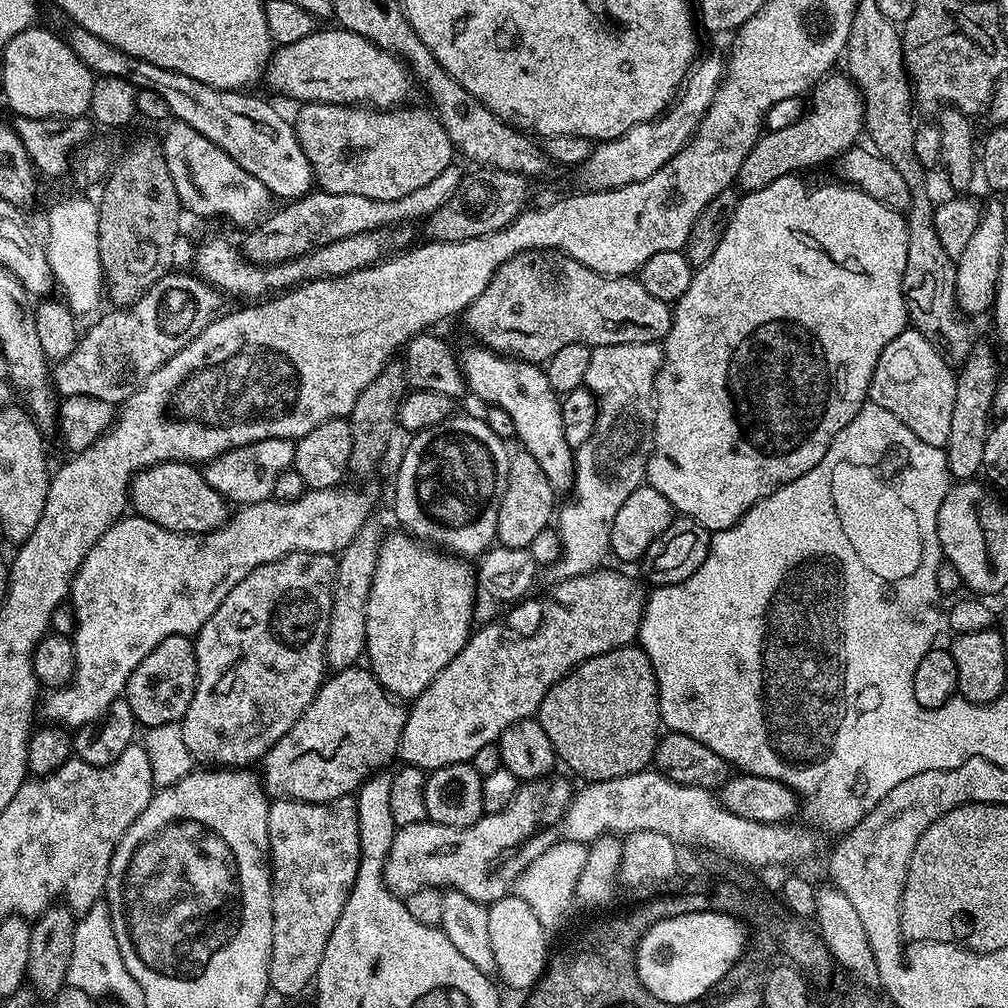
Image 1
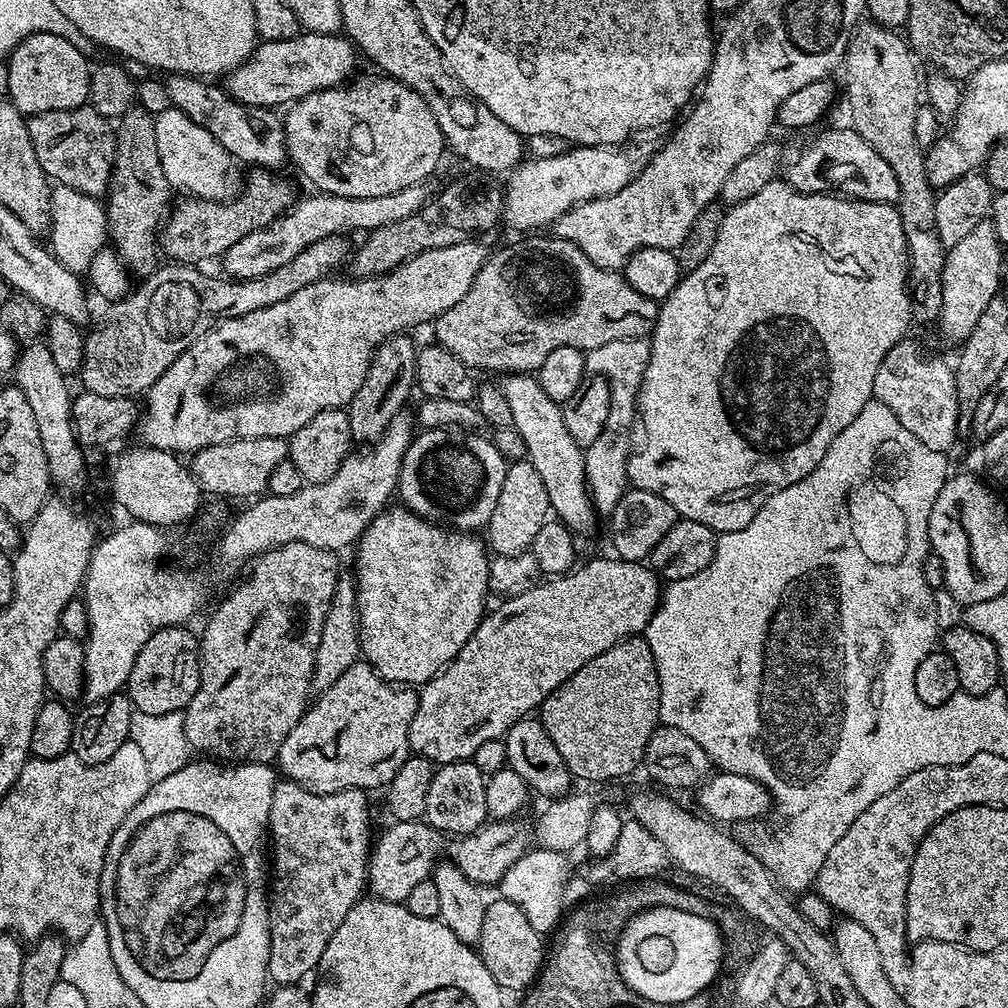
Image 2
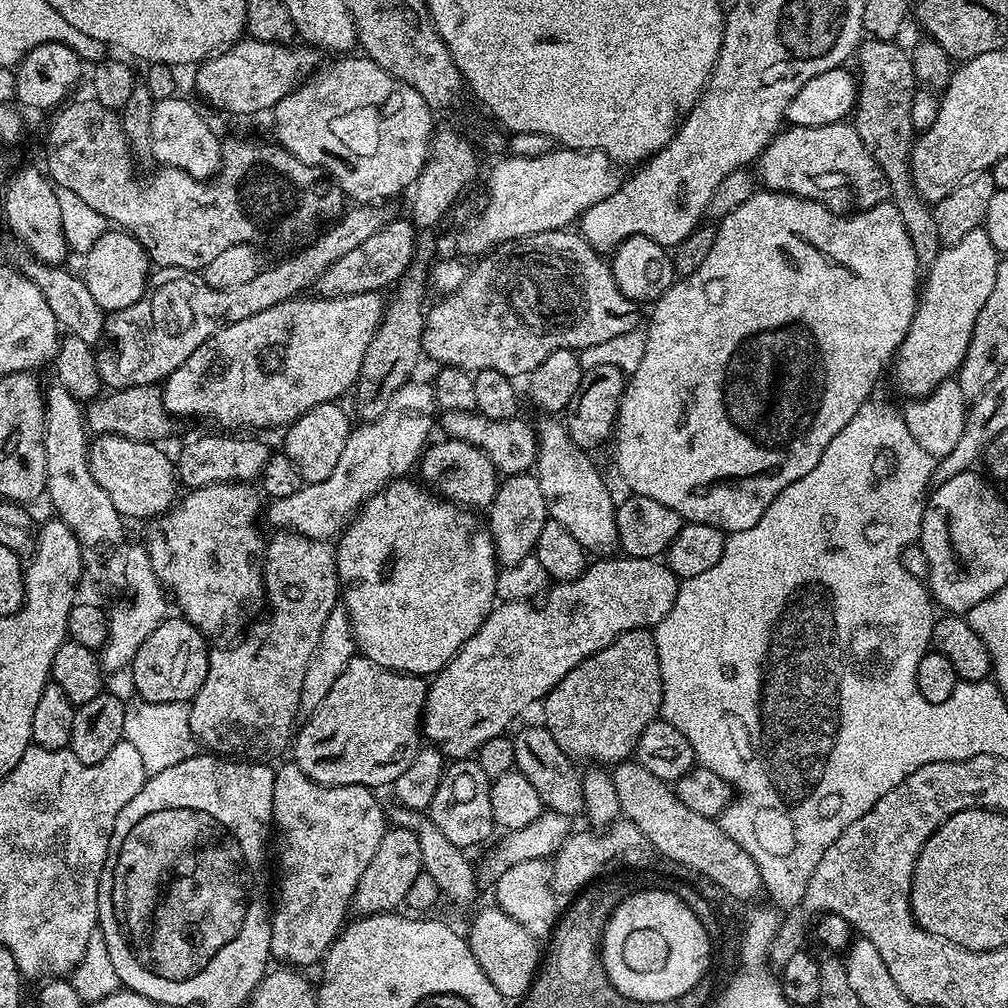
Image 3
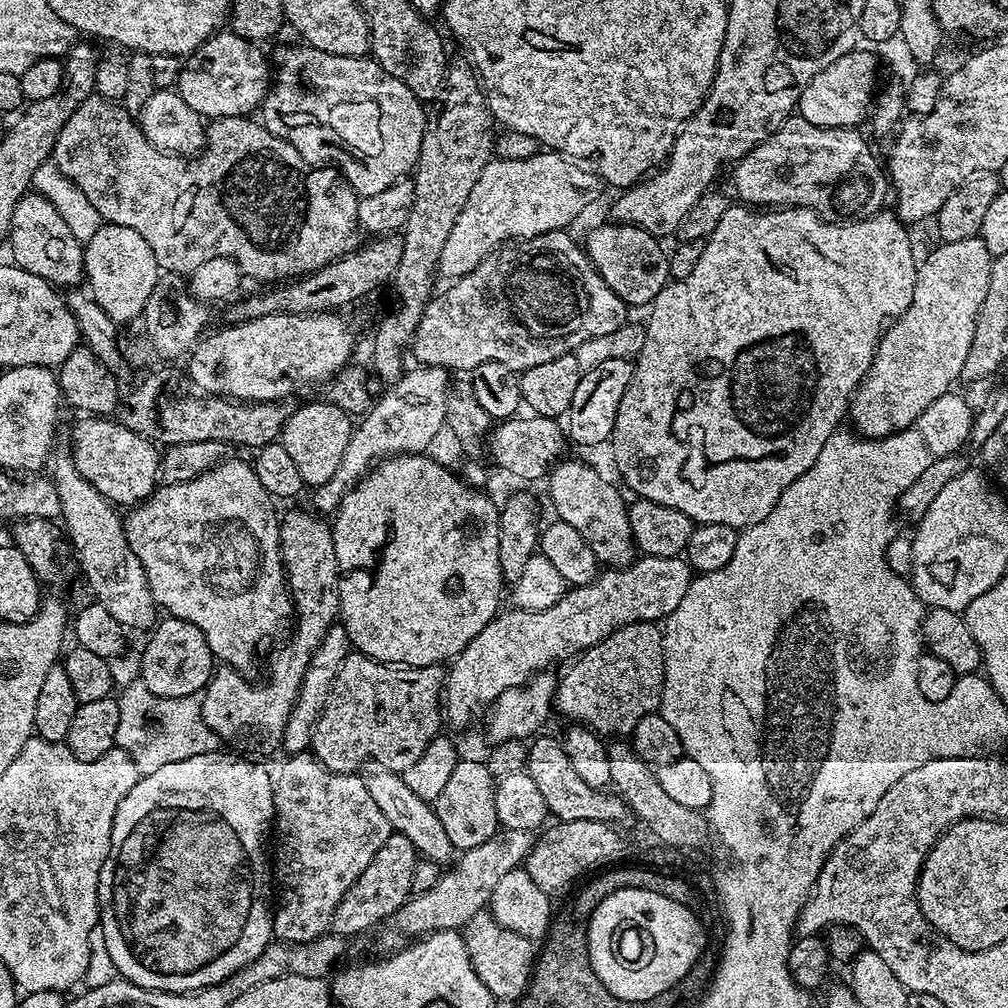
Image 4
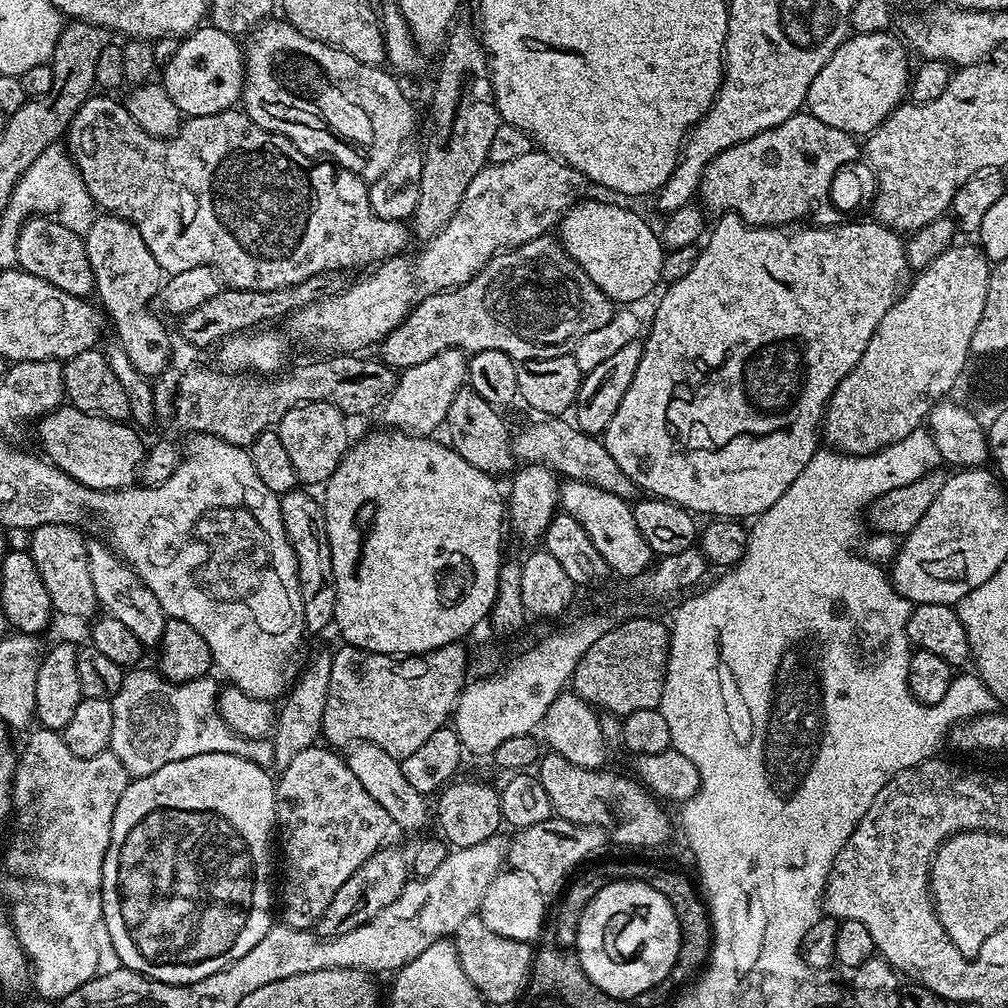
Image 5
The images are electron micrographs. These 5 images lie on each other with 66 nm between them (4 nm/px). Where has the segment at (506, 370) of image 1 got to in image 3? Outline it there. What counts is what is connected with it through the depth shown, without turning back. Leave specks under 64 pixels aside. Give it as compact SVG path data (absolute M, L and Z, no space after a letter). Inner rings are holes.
M544 418L541 424L535 425L536 441L536 463L534 475L538 486L542 486L542 498L546 498L546 510L549 517L561 523L577 539L585 552L596 558L611 558L617 555L620 546L620 531L616 525L617 501L612 500L612 492L608 489L606 481L600 477L596 464L591 460L589 453L579 448L570 438L567 427L560 424L556 418Z

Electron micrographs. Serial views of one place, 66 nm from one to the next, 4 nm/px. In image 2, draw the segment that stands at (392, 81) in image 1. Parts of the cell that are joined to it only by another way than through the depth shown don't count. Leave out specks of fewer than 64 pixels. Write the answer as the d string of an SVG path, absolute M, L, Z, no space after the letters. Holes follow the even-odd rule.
M301 34L286 38L286 42L265 40L257 43L245 64L227 73L226 91L232 99L246 106L269 110L279 109L279 104L291 106L318 90L330 90L349 83L357 75L356 56L356 45L343 34Z

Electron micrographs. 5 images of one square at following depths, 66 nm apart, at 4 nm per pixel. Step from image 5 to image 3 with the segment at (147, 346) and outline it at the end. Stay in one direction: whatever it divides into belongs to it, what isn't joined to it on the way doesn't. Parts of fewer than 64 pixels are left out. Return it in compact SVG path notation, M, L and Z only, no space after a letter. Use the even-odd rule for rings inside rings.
M106 230L102 238L98 238L98 242L91 244L87 250L89 252L84 260L82 278L90 294L94 294L94 302L98 302L105 313L121 312L142 298L150 279L150 261L148 253L131 232Z

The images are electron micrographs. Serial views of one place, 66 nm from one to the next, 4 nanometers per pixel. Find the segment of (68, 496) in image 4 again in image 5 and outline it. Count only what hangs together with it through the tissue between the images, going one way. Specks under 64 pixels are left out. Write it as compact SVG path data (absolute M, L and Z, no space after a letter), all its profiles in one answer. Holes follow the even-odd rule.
M103 539L100 540L87 541L90 578L94 581L97 605L107 615L113 616L118 622L123 622L134 633L134 638L138 638L138 642L142 642L145 646L159 645L166 617L158 598L150 594L150 590L142 582L142 578L138 578L135 570L120 559Z

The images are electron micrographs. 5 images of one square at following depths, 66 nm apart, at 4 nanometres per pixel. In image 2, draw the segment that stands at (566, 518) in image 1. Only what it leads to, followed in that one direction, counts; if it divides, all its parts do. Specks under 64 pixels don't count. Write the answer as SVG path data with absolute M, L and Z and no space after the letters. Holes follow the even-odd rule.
M622 338L618 342L606 342L606 346L589 348L584 352L585 373L593 376L606 378L610 386L610 418L606 418L606 426L594 442L584 448L584 469L588 479L588 492L592 495L592 504L601 517L607 518L612 515L614 506L624 497L628 483L628 458L634 451L632 445L632 423L635 425L638 420L638 401L640 399L640 387L642 378L646 374L646 366L650 362L651 343L647 339Z

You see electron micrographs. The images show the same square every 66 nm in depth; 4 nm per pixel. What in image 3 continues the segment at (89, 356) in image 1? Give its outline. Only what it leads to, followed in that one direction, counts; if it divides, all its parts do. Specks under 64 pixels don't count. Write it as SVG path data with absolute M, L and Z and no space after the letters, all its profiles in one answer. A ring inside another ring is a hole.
M376 202L357 203L350 208L333 223L337 223L333 228L328 229L313 244L269 268L268 265L261 267L260 273L243 286L218 290L206 283L199 271L190 268L160 268L153 271L142 298L105 319L104 335L108 348L101 347L96 358L96 369L101 381L112 390L160 384L218 329L242 322L242 318L262 314L262 310L270 310L270 306L278 306L307 293L326 266L334 266L342 254L366 242L370 234L378 234L378 230L382 230L394 218L394 212L388 206Z

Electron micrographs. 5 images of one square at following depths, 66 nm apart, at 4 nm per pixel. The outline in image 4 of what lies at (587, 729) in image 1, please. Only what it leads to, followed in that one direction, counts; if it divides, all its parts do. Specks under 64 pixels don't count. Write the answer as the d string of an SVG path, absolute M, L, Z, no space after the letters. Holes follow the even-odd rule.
M653 621L620 627L578 656L556 685L555 709L600 736L631 735L646 714L659 711L665 680L664 639Z

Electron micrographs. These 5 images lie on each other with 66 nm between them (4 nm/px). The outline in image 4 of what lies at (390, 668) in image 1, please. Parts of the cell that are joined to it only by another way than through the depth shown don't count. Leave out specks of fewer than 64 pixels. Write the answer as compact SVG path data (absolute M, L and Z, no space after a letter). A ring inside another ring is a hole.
M401 454L389 456L368 469L368 473L353 484L340 499L334 519L331 521L334 538L334 554L338 558L340 571L339 619L348 635L348 643L357 652L377 660L379 664L394 664L406 668L425 668L431 664L443 665L451 661L472 639L483 630L501 611L500 587L506 584L498 562L498 530L500 510L497 501L492 501L479 487L443 468L428 454Z

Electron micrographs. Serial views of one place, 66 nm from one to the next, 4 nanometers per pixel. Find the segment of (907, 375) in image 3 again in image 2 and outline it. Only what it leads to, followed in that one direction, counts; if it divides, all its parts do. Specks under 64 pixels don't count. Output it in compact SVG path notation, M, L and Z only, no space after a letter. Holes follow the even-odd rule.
M991 219L978 222L958 246L947 249L944 269L941 274L941 290L944 295L944 305L938 317L940 332L948 340L963 342L978 326L978 318L982 318L982 310L1001 291L1000 267L1004 264L1005 249L1000 243L998 234L994 234Z

